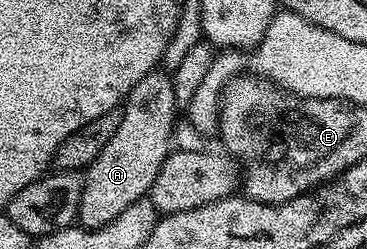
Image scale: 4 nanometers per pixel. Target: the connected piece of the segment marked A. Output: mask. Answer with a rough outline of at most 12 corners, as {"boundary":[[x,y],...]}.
{"boundary":[[169,72],[132,87],[84,170],[77,224],[103,229],[172,152]]}

